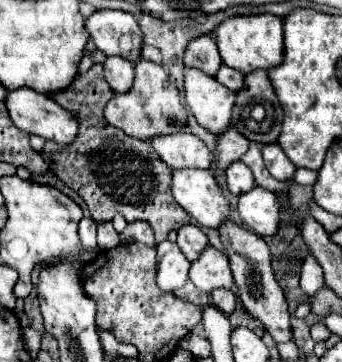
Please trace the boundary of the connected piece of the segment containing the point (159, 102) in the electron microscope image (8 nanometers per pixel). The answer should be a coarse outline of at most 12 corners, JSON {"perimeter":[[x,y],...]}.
{"perimeter":[[138,60],[128,92],[106,104],[108,124],[150,140],[186,124],[160,64]]}

